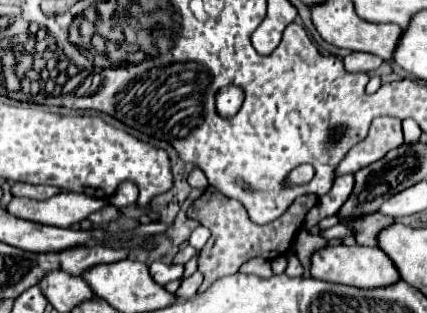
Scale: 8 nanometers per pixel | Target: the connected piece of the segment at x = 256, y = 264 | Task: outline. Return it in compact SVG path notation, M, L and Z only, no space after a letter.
M251 258L251 260L247 260L247 262L245 262L245 266L241 266L241 272L257 274L257 276L263 276L263 278L273 276L269 260L263 260L263 258Z

